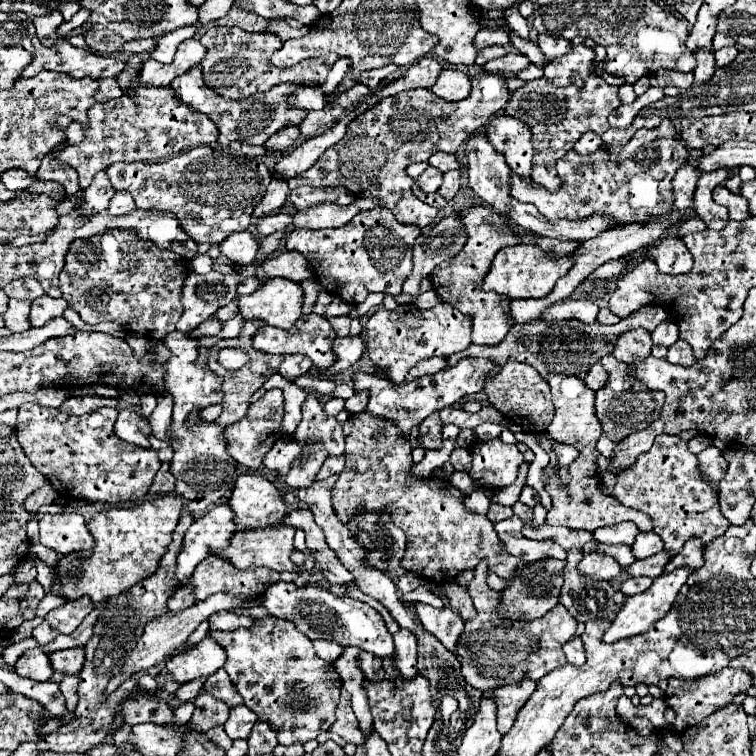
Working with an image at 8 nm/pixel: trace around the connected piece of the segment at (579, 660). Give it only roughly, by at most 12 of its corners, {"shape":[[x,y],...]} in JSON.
{"shape":[[580,637],[564,643],[568,663],[584,665],[586,653]]}

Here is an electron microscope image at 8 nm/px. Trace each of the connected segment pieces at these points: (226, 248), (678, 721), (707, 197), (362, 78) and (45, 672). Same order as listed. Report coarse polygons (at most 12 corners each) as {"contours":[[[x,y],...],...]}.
{"contours":[[[250,231],[224,239],[220,253],[234,265],[250,265],[258,241]],[[746,669],[670,679],[666,703],[684,731],[748,693]],[[720,167],[698,179],[696,217],[708,229],[722,229],[728,209],[712,201],[712,189],[722,185],[732,167]],[[396,65],[360,73],[355,81],[374,89],[386,75],[398,69]],[[30,649],[18,659],[16,673],[50,681],[54,671],[46,653]]]}

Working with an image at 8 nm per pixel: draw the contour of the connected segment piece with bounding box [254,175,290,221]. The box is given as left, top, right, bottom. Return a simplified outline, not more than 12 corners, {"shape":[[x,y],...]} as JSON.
{"shape":[[272,177],[254,221],[282,207],[290,195],[288,181]]}

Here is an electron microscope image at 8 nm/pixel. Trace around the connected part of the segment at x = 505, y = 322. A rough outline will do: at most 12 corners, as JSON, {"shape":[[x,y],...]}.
{"shape":[[490,207],[462,211],[468,243],[430,275],[442,301],[472,315],[472,341],[500,343],[510,299],[480,295],[494,255],[520,245]]}

